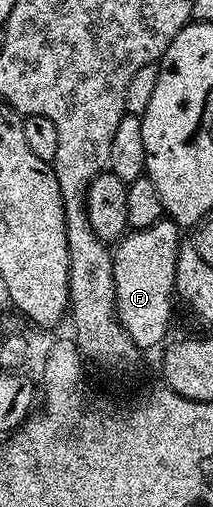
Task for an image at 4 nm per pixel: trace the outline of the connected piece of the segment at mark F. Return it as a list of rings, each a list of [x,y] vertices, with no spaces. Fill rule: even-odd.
[[[164,217],[145,229],[128,230],[114,244],[111,260],[115,286],[115,316],[140,349],[155,346],[158,348],[168,338],[166,335],[171,327],[171,299],[176,298],[175,270],[177,249],[181,242],[179,234],[179,224]]]

